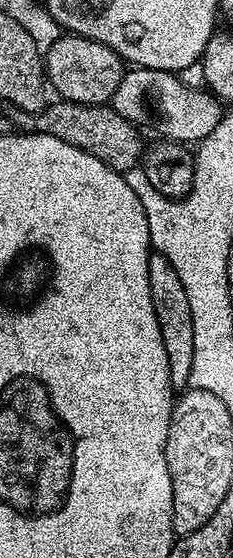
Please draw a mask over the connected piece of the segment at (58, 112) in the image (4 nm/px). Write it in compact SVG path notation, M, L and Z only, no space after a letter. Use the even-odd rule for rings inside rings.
M50 102L42 111L34 115L26 111L17 111L16 126L29 133L59 137L59 141L67 141L67 145L75 145L75 149L83 149L83 153L91 153L91 157L99 157L99 161L103 161L103 165L107 165L111 171L122 173L131 171L142 162L142 132L136 123L119 117L119 113L115 113L112 106L56 102Z

